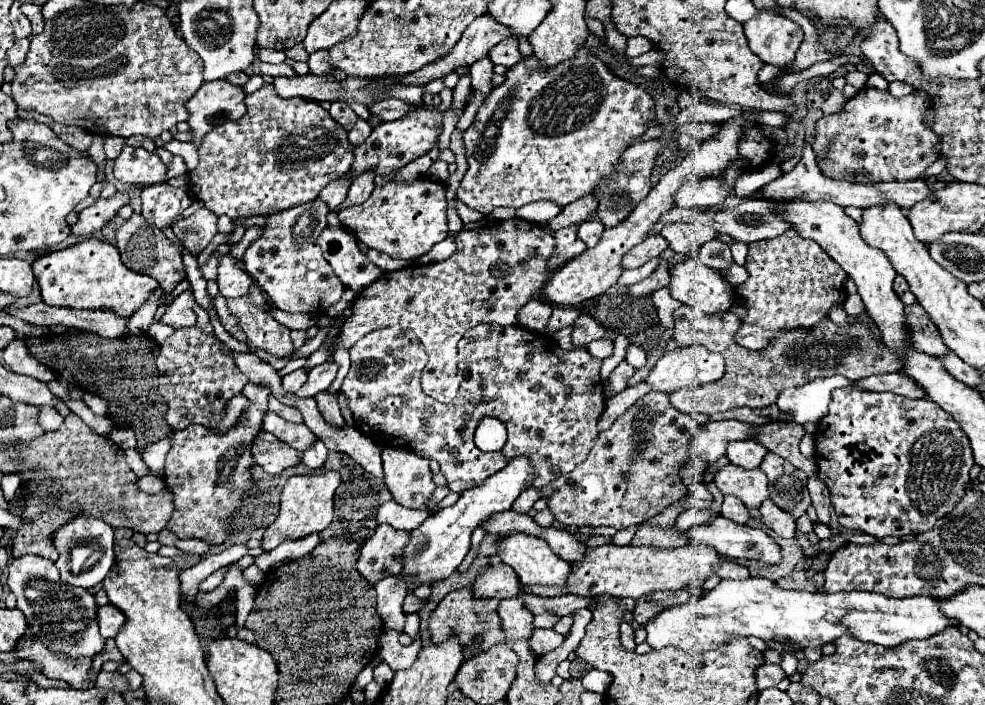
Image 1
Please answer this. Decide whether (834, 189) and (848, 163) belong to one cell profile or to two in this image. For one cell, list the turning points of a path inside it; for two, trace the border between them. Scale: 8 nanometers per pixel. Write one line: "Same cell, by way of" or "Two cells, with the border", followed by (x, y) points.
Two cells, with the border (812, 147), (814, 154), (817, 156), (817, 163), (821, 168), (822, 174), (829, 176), (829, 179), (848, 181), (854, 184), (920, 179)

